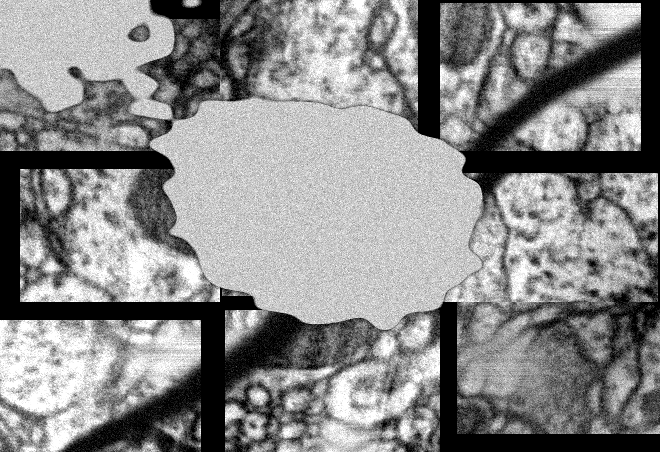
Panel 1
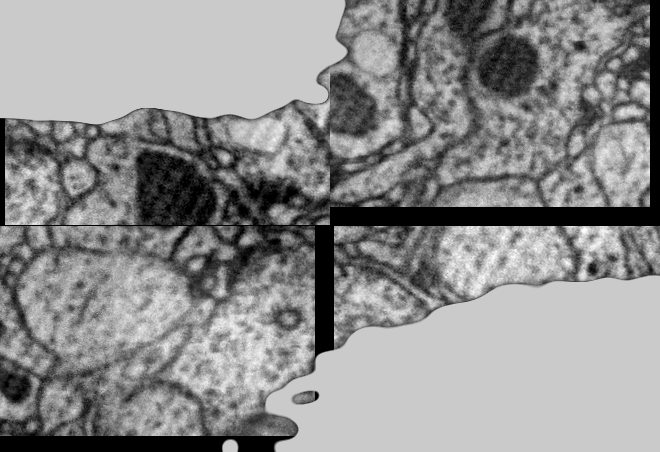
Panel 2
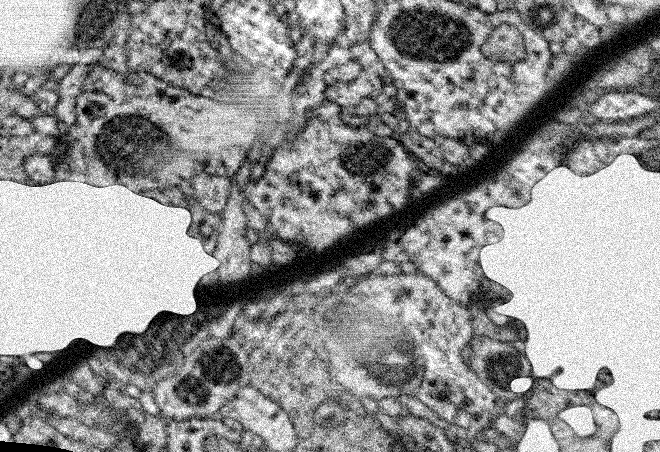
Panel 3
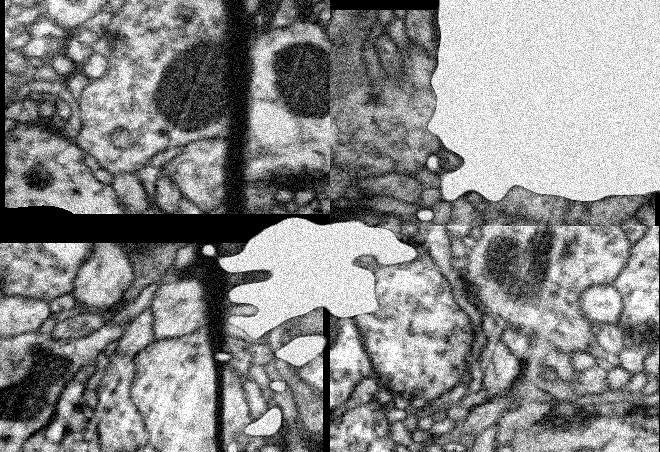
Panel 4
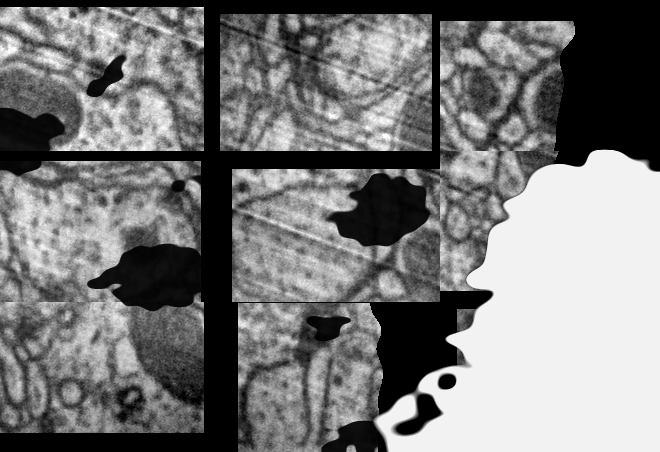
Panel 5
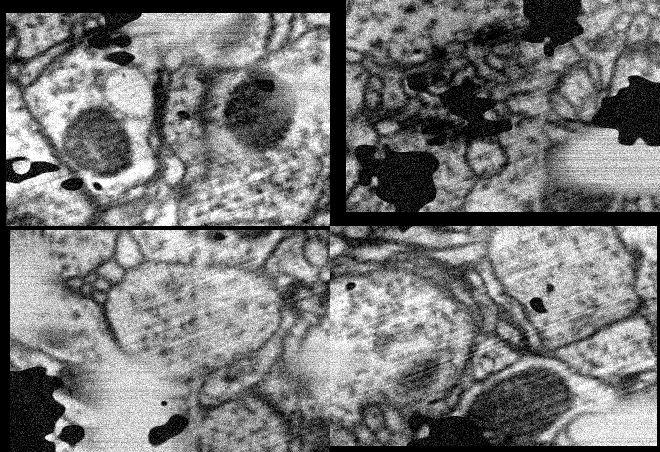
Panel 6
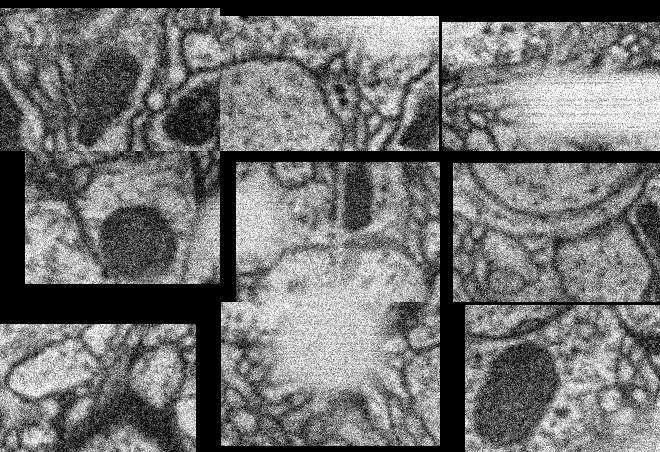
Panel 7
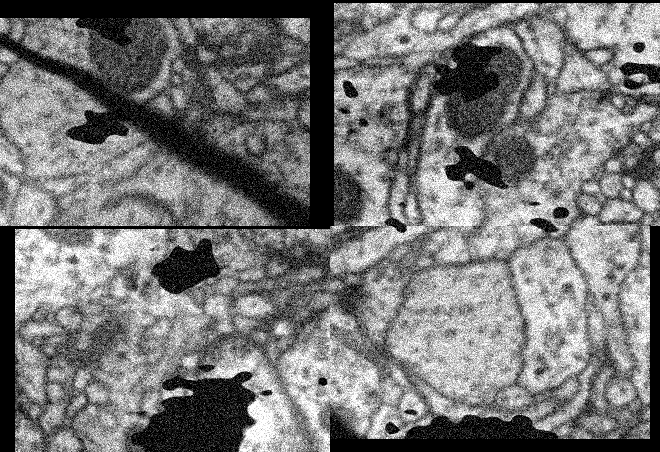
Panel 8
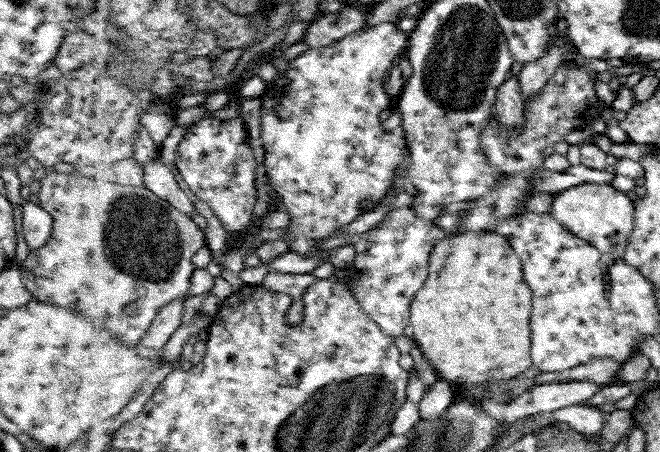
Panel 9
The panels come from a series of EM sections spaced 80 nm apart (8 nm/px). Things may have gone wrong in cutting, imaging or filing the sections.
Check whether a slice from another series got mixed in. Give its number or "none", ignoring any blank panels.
3

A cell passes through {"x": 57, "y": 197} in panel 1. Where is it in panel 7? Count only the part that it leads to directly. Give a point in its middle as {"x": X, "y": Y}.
{"x": 291, "y": 167}

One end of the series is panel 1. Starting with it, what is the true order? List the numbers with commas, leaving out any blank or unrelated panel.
1, 9, 5, 8, 2, 6, 4, 7

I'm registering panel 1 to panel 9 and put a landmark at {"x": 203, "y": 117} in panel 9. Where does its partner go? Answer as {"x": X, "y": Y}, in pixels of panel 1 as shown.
{"x": 209, "y": 82}

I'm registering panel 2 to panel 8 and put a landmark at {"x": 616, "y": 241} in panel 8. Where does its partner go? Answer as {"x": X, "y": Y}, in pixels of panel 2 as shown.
{"x": 634, "y": 156}

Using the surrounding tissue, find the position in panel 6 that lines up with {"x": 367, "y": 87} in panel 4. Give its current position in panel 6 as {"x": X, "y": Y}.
{"x": 383, "y": 367}

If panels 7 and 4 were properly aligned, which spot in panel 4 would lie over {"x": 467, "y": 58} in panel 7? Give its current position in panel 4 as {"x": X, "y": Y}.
{"x": 614, "y": 425}

